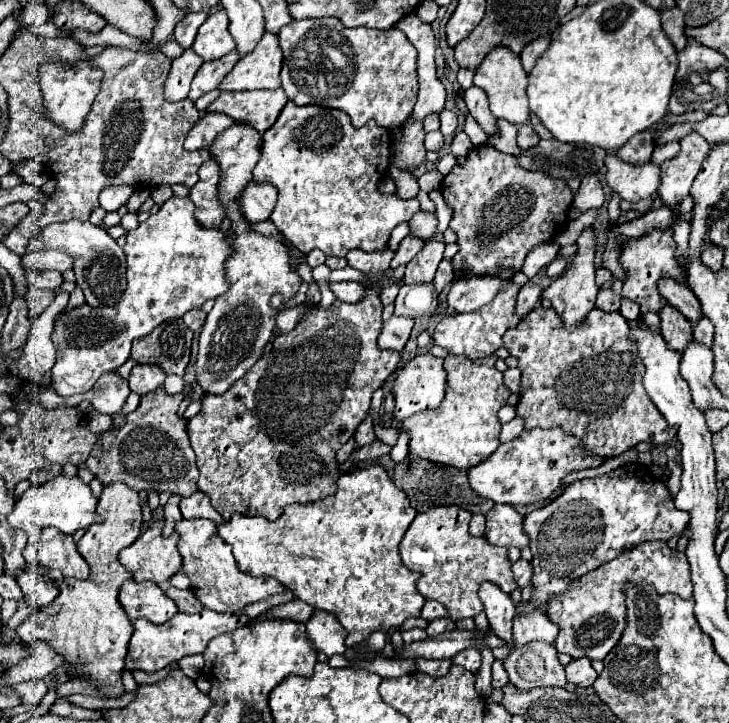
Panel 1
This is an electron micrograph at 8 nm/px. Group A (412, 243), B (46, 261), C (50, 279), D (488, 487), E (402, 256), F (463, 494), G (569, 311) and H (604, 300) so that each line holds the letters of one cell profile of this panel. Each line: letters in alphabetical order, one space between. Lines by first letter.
A E
B
C
D
F
G
H

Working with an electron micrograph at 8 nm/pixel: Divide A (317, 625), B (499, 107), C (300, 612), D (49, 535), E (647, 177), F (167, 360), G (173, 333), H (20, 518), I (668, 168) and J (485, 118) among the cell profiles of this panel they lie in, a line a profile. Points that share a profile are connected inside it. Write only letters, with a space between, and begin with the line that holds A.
A
B
C
D
E
F G
H
I
J

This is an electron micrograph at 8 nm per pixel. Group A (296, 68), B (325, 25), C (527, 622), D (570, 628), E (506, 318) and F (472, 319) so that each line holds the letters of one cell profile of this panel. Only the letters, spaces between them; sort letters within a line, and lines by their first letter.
A B
C
D
E F

